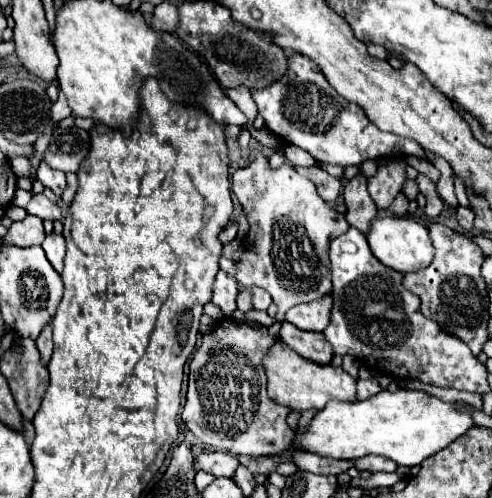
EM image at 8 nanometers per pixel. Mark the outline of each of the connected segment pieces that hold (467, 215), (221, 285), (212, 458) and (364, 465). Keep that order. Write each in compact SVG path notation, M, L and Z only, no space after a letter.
M459 207L457 209L457 221L459 225L465 229L465 231L473 231L473 211L467 209L467 207Z
M219 271L217 279L215 279L215 285L213 285L213 299L211 299L211 303L217 305L227 317L231 317L231 313L235 311L237 295L239 295L237 281L233 277L229 277L225 271Z
M213 451L213 453L203 453L195 459L195 467L209 471L217 477L231 477L235 471L235 457L225 451Z
M365 455L365 457L359 457L355 459L355 469L359 471L395 471L397 465L391 461L391 459L385 459L385 457L379 457L379 455Z

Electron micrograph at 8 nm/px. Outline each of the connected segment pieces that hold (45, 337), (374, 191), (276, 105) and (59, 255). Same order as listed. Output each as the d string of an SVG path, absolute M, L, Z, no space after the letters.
M47 323L47 325L45 325L45 329L41 331L41 335L37 337L37 349L41 351L41 355L43 355L45 363L49 363L49 359L51 359L51 351L53 351L51 335L53 335L53 327L51 327L51 323Z
M393 159L381 165L373 177L369 177L369 195L373 197L379 209L389 209L395 195L403 191L407 179L405 169L407 169L405 159Z
M299 53L287 55L287 73L265 89L251 89L253 101L259 107L259 115L265 119L265 127L283 141L309 151L319 163L333 165L361 165L367 159L389 157L419 157L425 159L423 147L417 147L411 139L401 139L393 133L379 131L365 115L365 111L347 99L343 99L321 75L311 59Z
M55 233L47 235L41 247L45 249L49 263L61 273L63 271L63 257L65 257L65 239L63 239L63 235L55 235Z

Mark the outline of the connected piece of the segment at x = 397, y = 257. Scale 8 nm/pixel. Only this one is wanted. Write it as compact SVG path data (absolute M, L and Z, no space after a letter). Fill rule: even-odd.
M391 215L375 217L371 221L369 233L367 233L367 243L371 247L371 253L385 267L391 267L399 273L411 273L411 271L425 269L431 263L433 253L435 253L427 227L415 219L409 219L409 217L391 217Z

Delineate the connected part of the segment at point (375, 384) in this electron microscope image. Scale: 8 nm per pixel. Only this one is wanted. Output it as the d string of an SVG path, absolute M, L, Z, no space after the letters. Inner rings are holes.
M369 377L369 379L359 379L357 381L357 399L369 399L373 395L377 395L381 391L379 387L379 381L375 377Z

